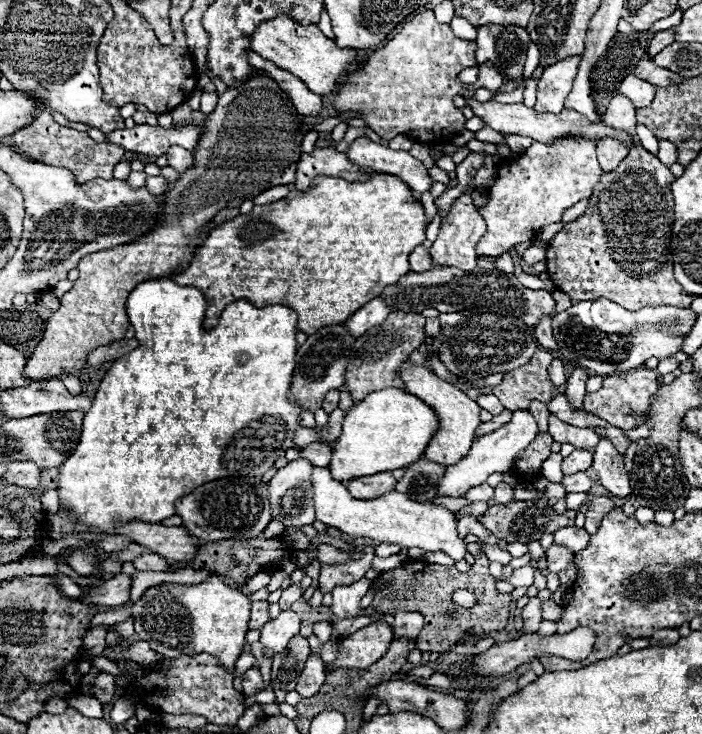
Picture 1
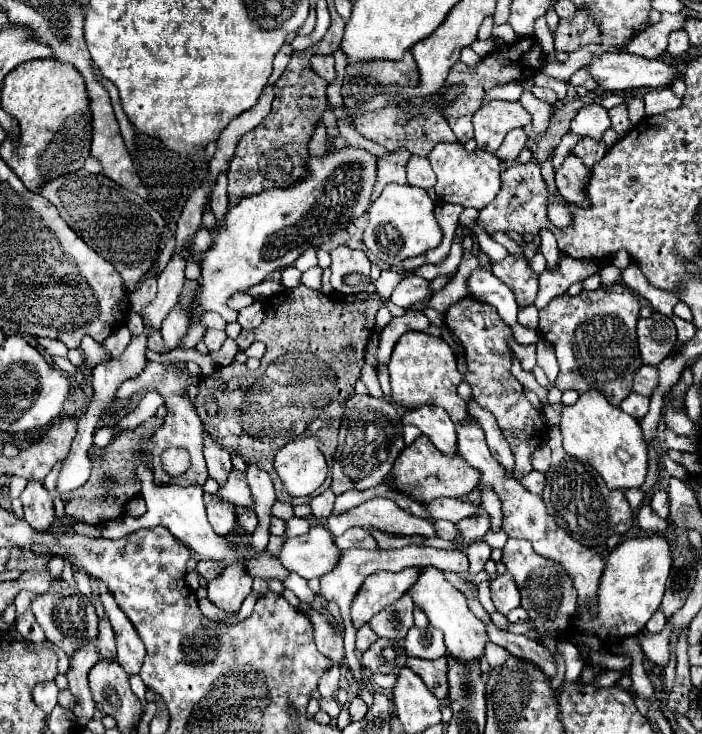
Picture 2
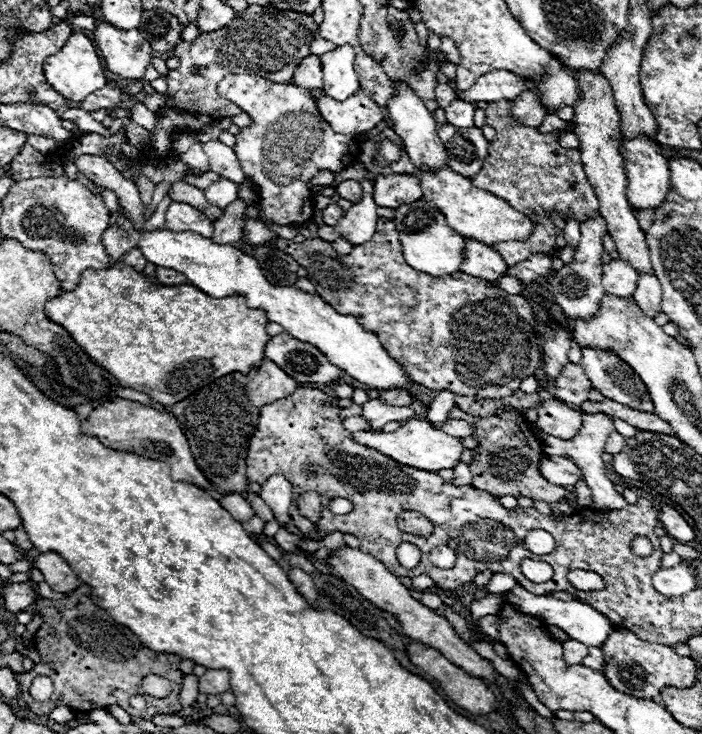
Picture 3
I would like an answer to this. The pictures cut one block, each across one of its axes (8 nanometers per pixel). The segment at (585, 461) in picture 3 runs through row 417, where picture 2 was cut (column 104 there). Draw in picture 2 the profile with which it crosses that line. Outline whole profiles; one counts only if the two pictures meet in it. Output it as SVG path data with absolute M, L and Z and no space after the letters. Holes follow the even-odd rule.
M104 584L100 586L100 598L102 598L104 610L106 610L108 618L110 618L110 624L114 628L114 634L116 634L116 650L118 650L116 660L124 668L124 672L128 676L134 676L134 674L140 672L142 662L144 662L144 652L146 652L144 644L138 638L138 632L132 626L132 622L118 608L112 594L104 588Z

